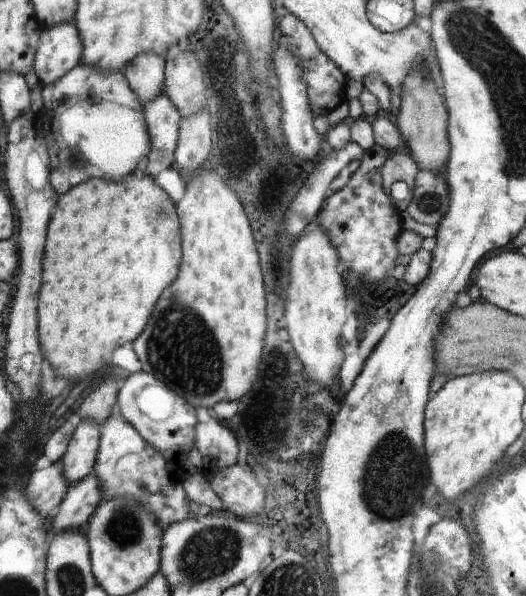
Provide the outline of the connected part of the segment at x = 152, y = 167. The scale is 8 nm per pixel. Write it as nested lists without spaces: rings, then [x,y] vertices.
[[[165,94],[159,95],[144,106],[144,117],[147,119],[148,135],[151,136],[151,150],[148,154],[148,172],[155,178],[171,167],[175,162],[175,150],[179,143],[179,126],[182,124],[180,110]]]

